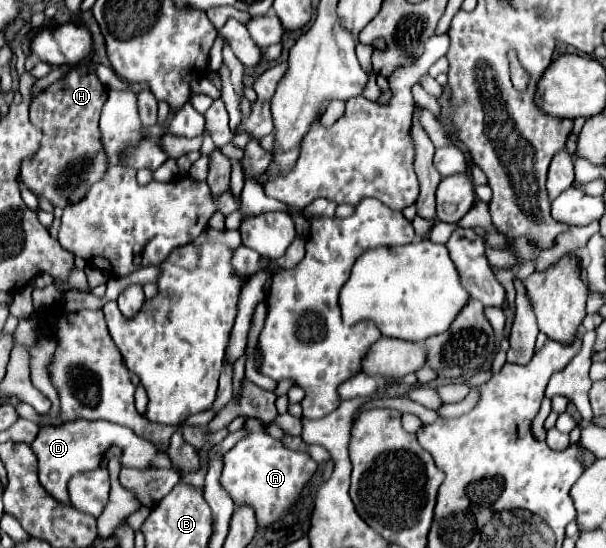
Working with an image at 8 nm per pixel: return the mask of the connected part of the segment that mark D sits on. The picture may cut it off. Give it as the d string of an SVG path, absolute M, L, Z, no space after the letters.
M70 421L64 425L50 425L50 427L40 427L36 439L30 443L34 455L38 457L38 477L40 485L62 505L68 503L68 493L66 493L66 483L74 473L80 471L90 471L96 469L102 461L102 455L110 449L110 445L118 445L124 453L120 457L123 467L146 469L146 467L170 467L170 459L164 453L158 453L154 445L150 445L146 439L140 439L134 435L132 429L126 429L124 425L116 425L110 421Z

